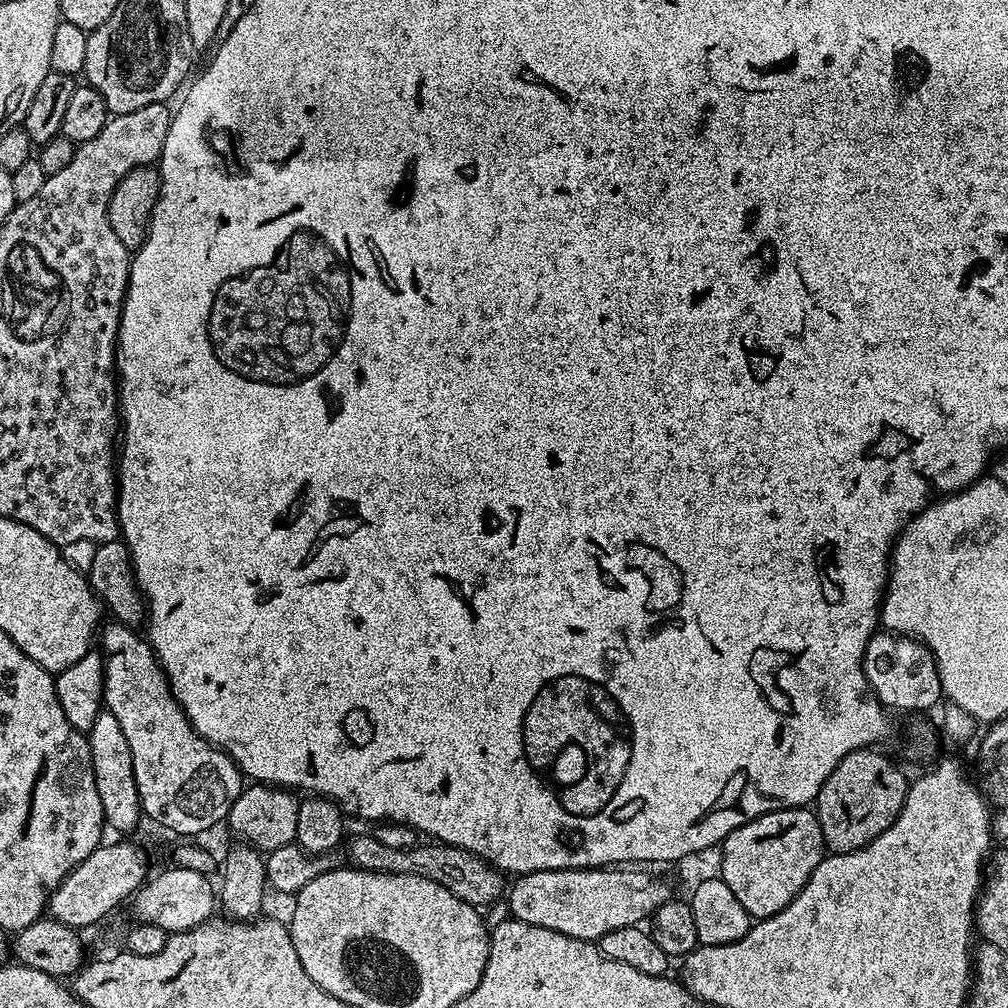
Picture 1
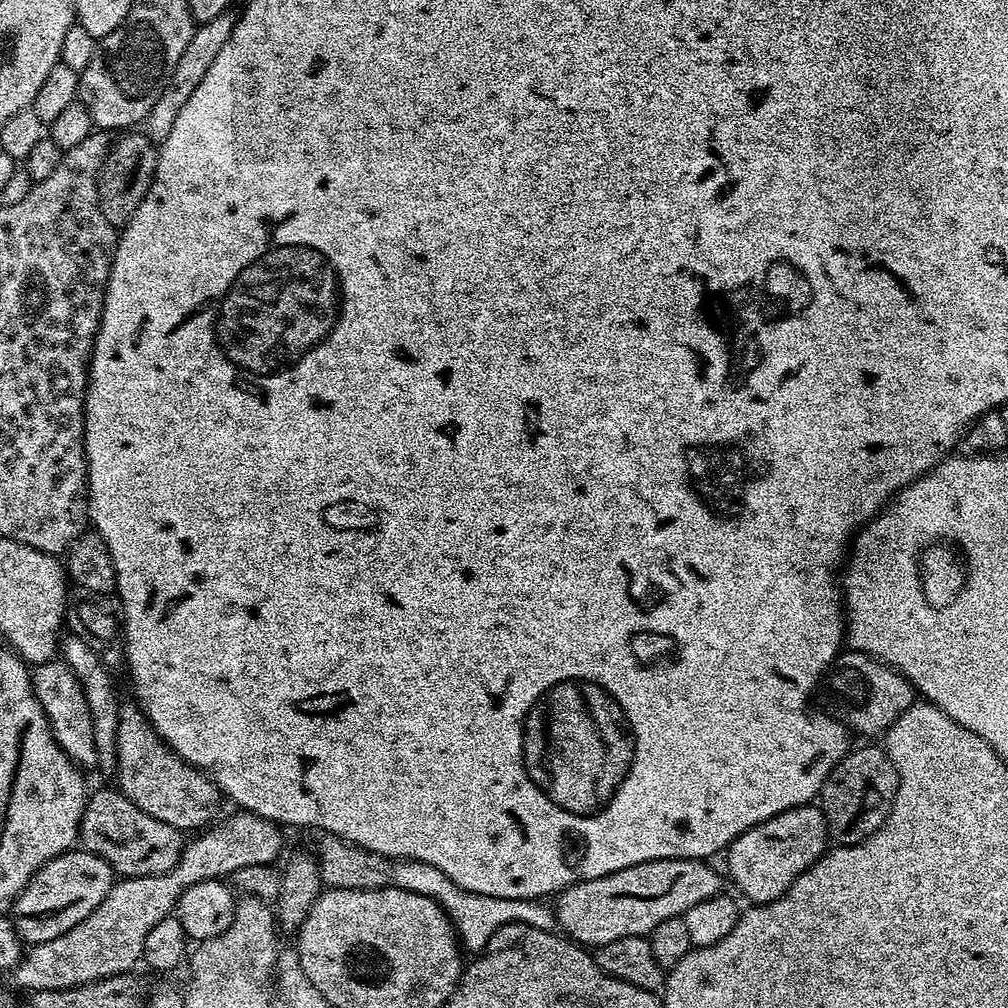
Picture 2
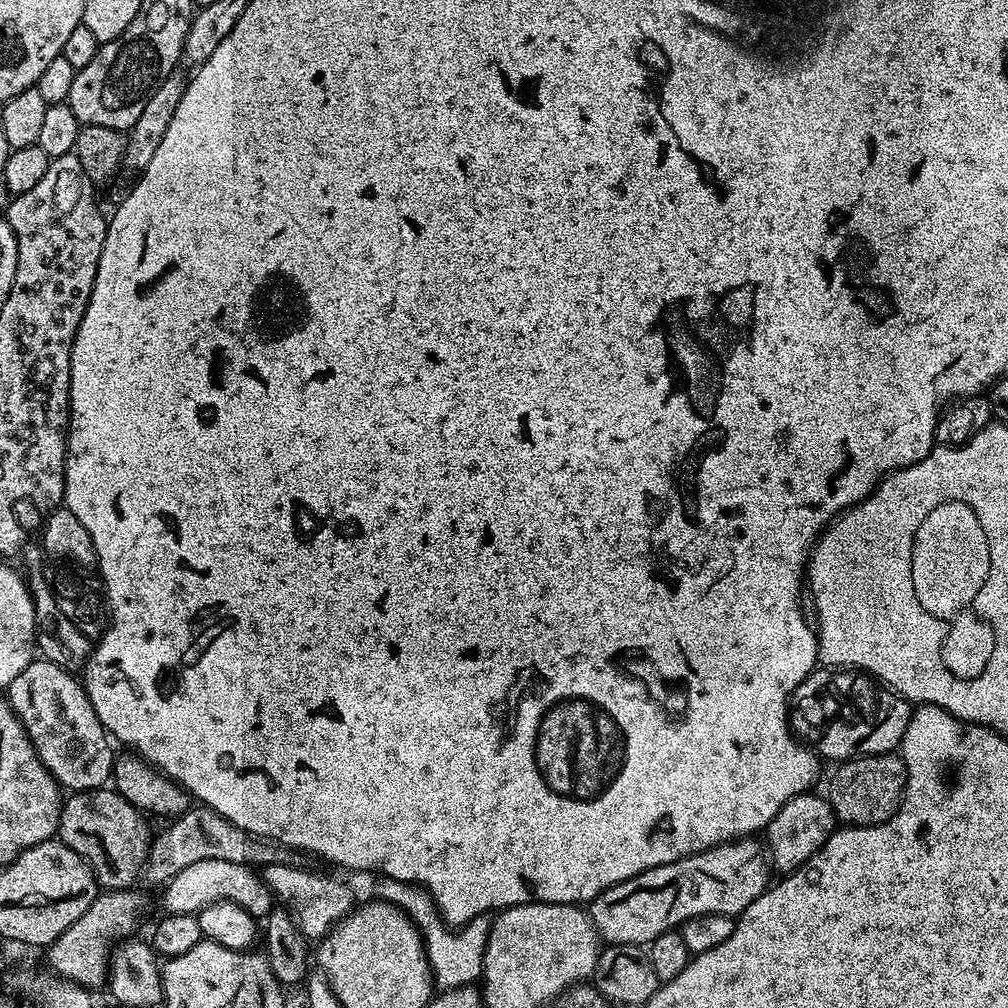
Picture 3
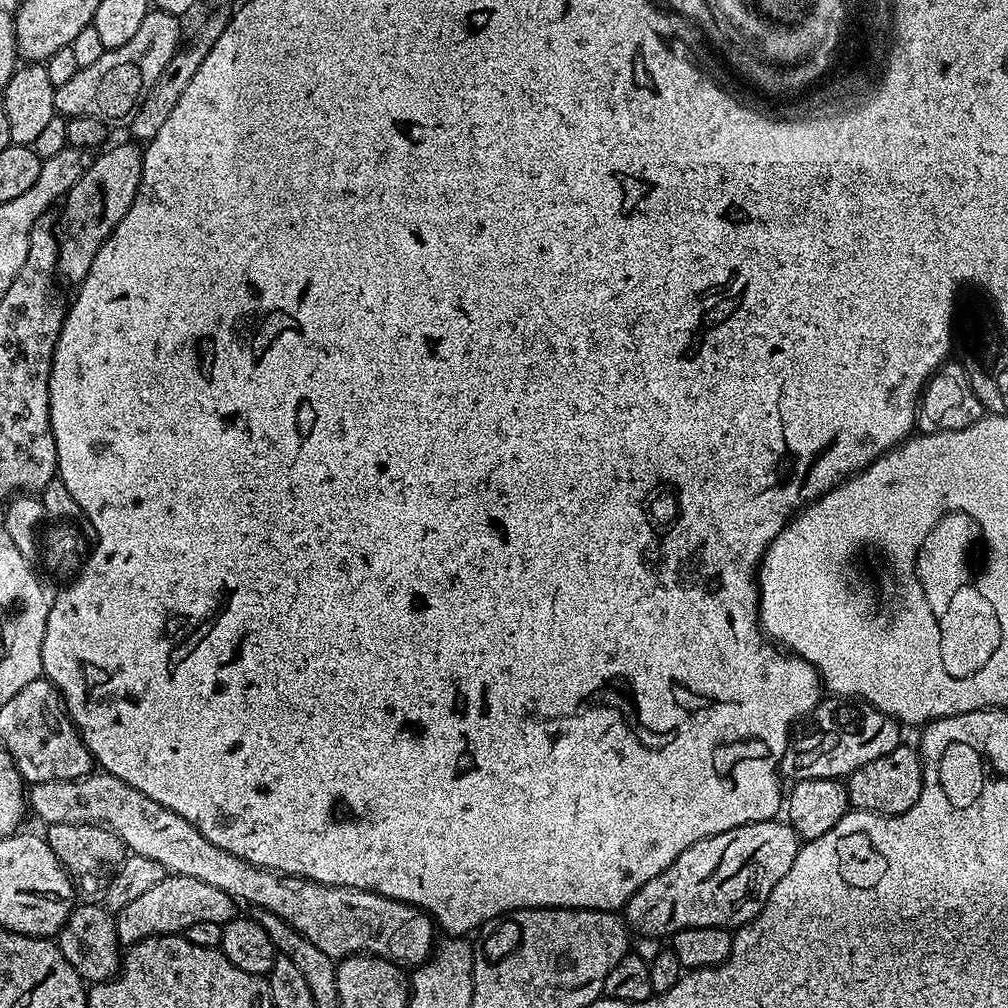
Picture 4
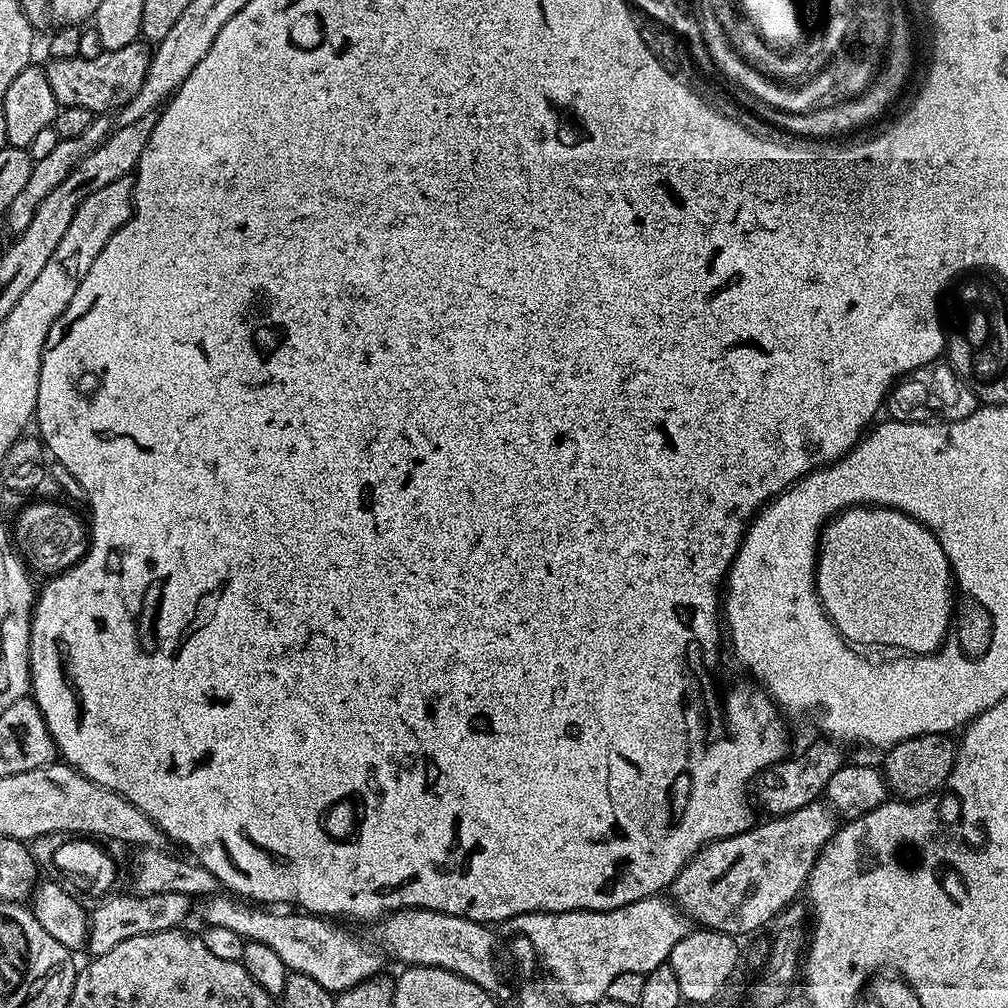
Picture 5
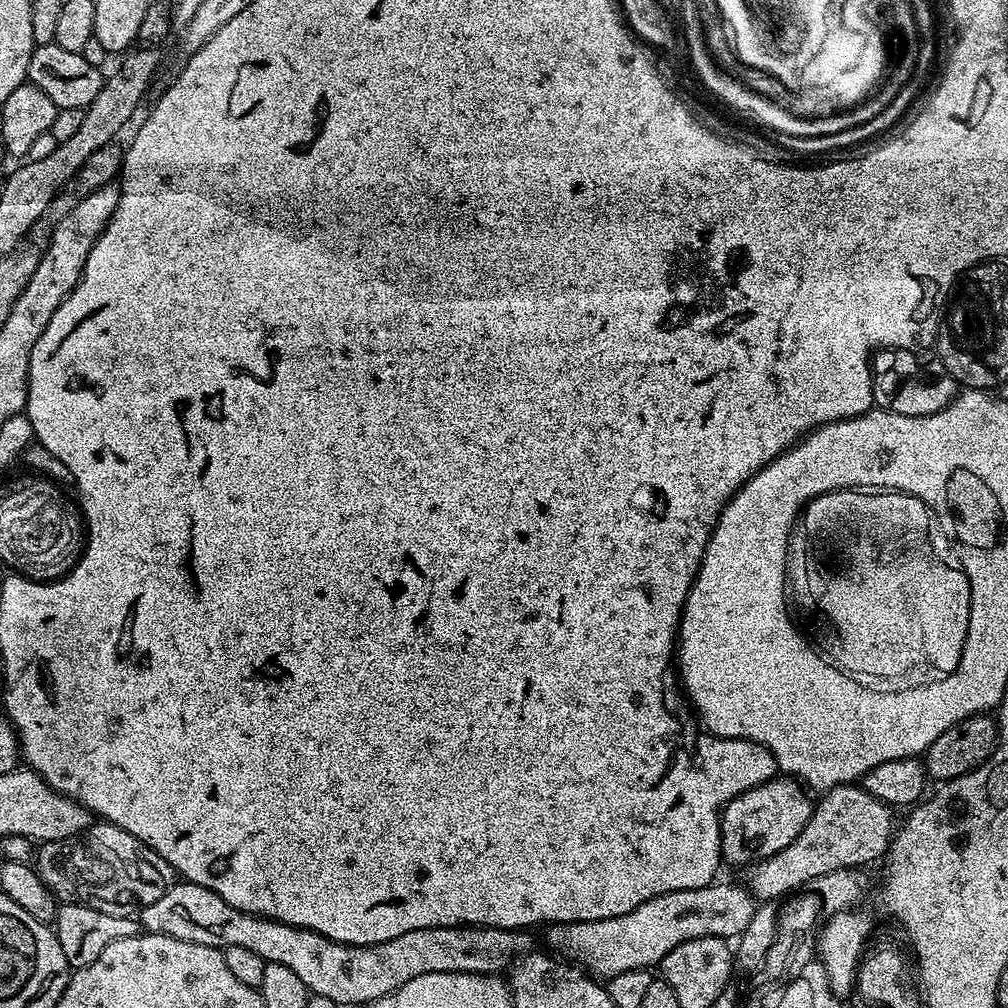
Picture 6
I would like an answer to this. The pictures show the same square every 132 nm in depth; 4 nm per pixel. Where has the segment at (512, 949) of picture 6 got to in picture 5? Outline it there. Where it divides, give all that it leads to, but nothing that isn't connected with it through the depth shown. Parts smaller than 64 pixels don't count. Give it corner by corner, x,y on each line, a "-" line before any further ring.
228,894
209,896
201,904
204,905
200,908
200,916
205,920
203,923
207,927
234,930
234,934
238,934
245,942
253,940
254,942
262,942
262,946
270,946
270,950
274,950
274,954
278,954
278,958
282,958
282,962
288,967
289,972
306,974
310,978
314,978
314,982
318,982
318,986
322,986
333,994
350,990
385,971
384,960
386,961
386,956
379,947
373,946
371,948
366,941
359,940
356,936
350,936
340,928
335,928
332,925
335,923
325,917
305,914
300,910
288,910
285,911
288,912
285,916
279,916
276,913
279,911
269,910
264,906
249,906

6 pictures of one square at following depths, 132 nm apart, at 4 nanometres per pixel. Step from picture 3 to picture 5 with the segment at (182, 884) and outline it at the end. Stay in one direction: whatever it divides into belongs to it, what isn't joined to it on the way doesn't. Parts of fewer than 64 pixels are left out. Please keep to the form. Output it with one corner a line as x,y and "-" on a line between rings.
186,894
114,895
101,899
96,908
90,912
86,945
86,952
88,952
89,957
107,954
109,950
114,950
114,946
118,946
118,942
126,942
126,938
180,928
183,925
183,920
187,918
192,904
194,908
193,897

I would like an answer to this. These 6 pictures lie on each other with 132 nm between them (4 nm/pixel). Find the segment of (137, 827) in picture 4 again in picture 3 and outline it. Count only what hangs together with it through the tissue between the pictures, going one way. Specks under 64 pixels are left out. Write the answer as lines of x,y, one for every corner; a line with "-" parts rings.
268,864
262,869
266,886
277,901
294,918
294,922
307,936
309,941
319,942
348,917
354,907
352,892
340,880
323,876
320,872
307,872
307,867
286,866
285,864

